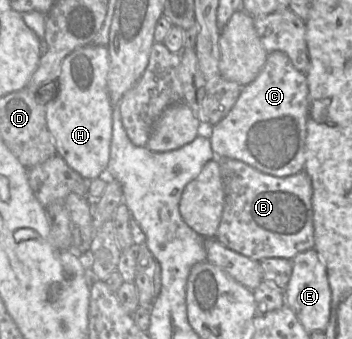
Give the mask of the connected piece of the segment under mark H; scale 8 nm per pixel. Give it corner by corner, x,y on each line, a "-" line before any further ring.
87,45
71,52
62,62
57,94
46,104
46,122
57,154
86,180
106,175
112,138
113,106
107,76
110,69
107,46

